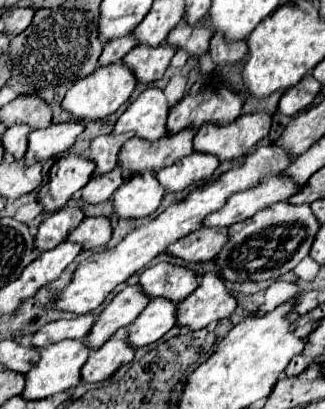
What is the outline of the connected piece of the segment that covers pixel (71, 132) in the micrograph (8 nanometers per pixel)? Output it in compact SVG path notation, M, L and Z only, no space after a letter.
M63 122L53 124L43 130L33 130L29 134L29 148L25 154L25 164L41 162L43 158L53 158L71 148L75 138L85 130L81 122Z

